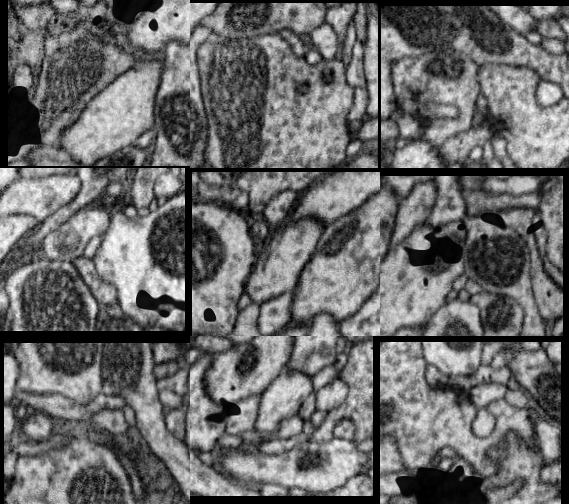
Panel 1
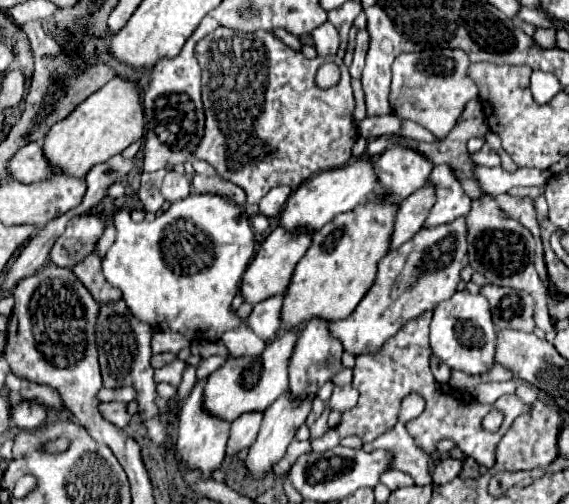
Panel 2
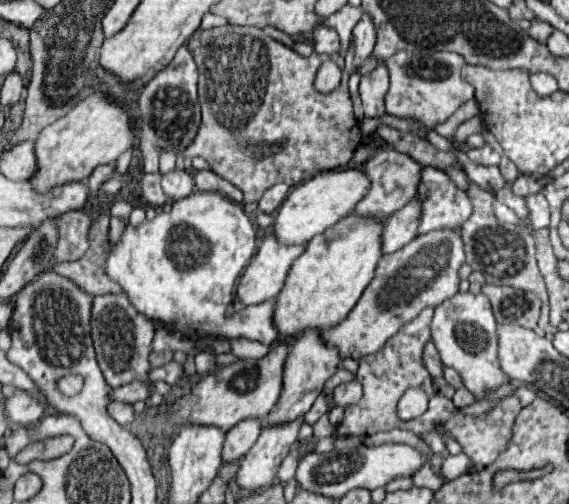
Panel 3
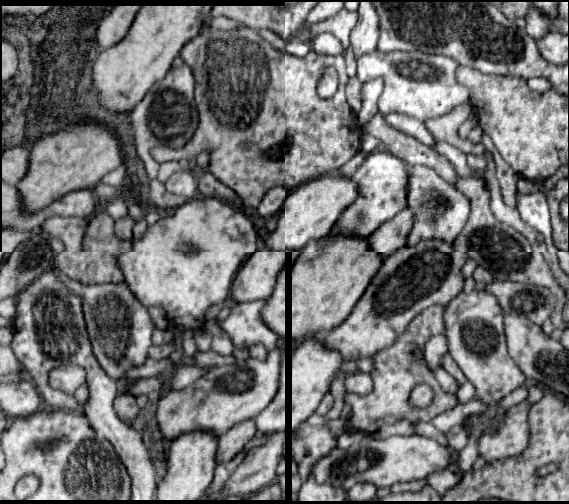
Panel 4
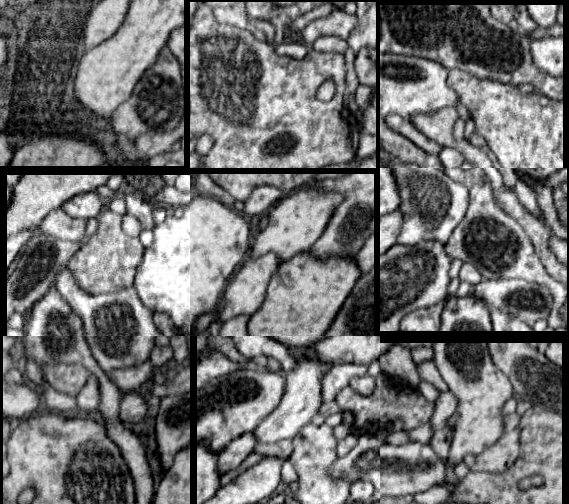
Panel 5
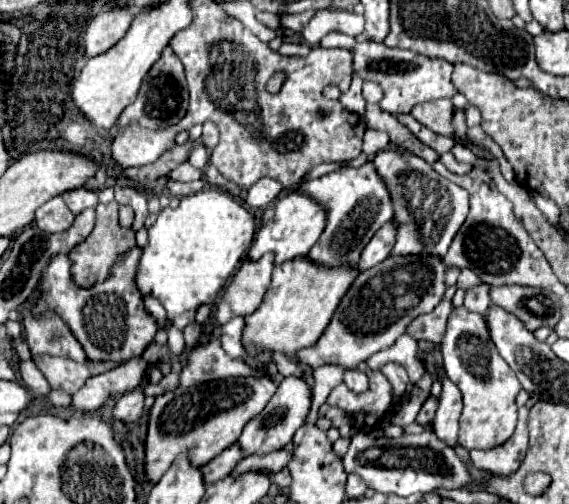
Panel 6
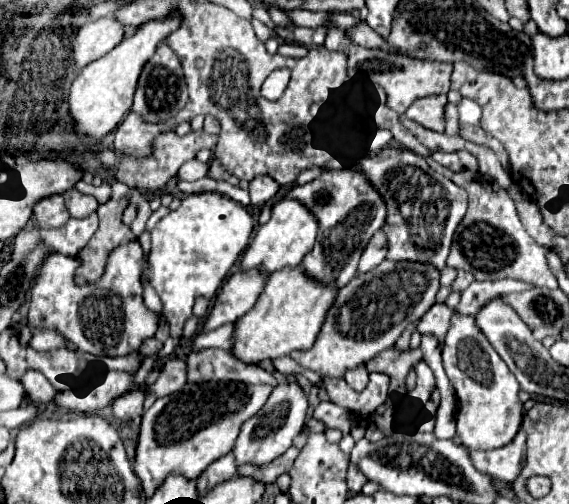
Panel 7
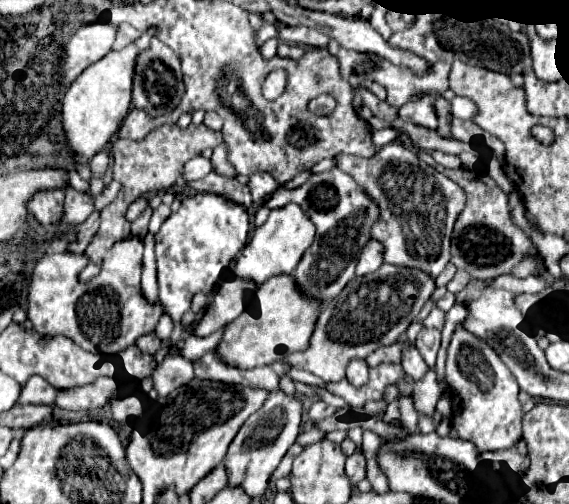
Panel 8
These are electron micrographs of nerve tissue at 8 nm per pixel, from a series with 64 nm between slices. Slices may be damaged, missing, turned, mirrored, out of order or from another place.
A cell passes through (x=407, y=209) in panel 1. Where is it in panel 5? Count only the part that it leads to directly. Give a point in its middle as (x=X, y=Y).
(x=386, y=233)

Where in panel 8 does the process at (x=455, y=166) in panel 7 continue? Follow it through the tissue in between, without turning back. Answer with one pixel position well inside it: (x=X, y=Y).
(x=448, y=161)

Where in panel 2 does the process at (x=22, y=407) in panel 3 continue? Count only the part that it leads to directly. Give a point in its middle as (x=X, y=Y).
(x=29, y=416)

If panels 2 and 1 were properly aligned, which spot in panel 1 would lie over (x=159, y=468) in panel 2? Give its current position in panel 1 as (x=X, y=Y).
(x=162, y=475)

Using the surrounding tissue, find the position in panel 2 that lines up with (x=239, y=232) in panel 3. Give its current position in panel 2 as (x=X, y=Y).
(x=239, y=232)

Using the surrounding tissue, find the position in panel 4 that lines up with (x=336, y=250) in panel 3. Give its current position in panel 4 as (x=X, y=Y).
(x=334, y=251)

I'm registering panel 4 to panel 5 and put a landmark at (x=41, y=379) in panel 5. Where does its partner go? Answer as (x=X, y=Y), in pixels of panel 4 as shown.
(x=38, y=374)

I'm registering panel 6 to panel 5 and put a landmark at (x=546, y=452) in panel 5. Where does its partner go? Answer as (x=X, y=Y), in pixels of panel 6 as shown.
(x=554, y=445)

